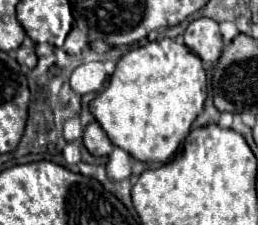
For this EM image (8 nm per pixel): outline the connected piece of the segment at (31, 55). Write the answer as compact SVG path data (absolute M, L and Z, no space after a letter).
M30 37L24 39L22 47L17 50L17 61L20 65L26 65L28 69L36 67L36 53L34 53L34 41Z

